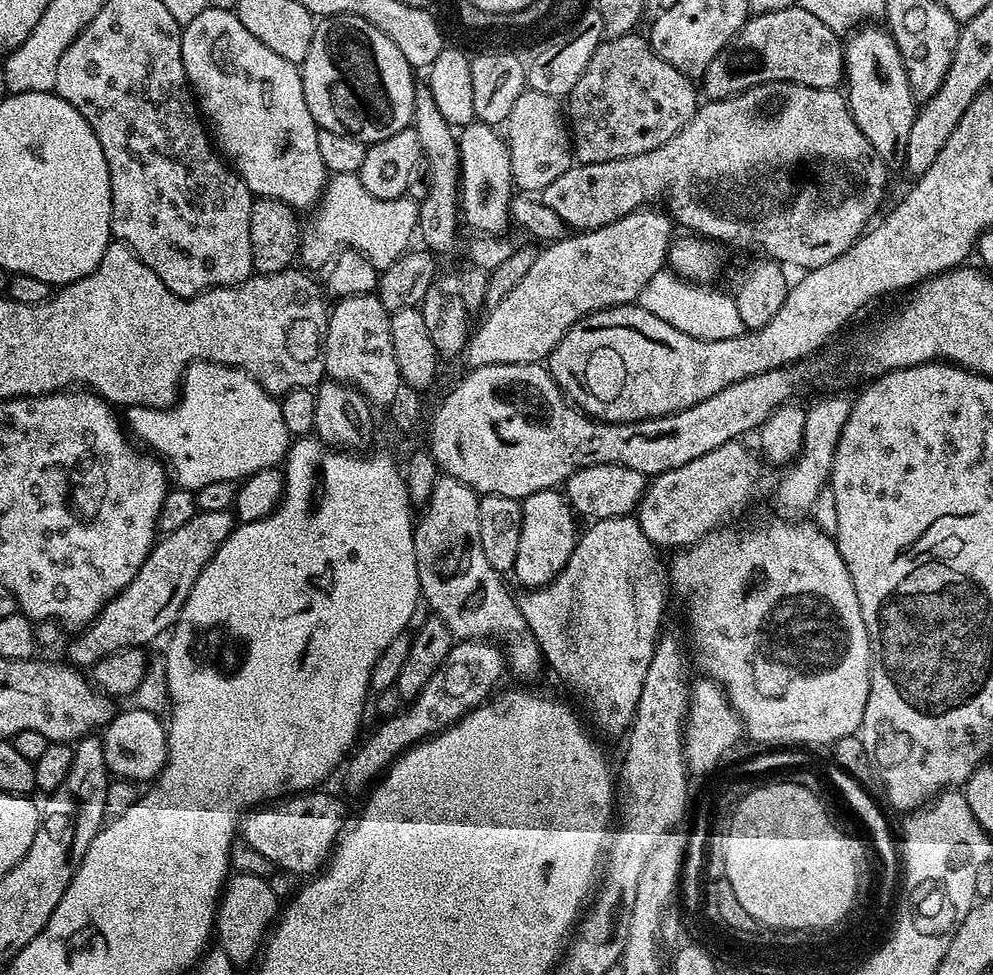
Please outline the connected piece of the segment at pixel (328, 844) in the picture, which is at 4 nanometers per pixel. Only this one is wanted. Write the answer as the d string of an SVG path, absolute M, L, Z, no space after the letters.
M324 790L289 794L267 806L257 806L251 809L240 821L239 835L245 843L262 854L263 858L268 858L277 869L294 871L301 878L308 878L319 873L327 865L346 823L346 816L343 816L343 802L328 792L320 791Z

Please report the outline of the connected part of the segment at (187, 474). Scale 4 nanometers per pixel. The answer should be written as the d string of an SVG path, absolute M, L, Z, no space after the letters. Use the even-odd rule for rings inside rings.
M198 360L188 365L178 399L170 407L132 406L127 412L127 431L149 453L155 454L167 465L171 479L179 487L189 490L197 490L223 480L240 482L258 470L275 468L287 457L290 447L290 434L286 430L286 422L282 422L280 400L267 392L257 380L251 379L248 373L239 370L214 370L209 360Z

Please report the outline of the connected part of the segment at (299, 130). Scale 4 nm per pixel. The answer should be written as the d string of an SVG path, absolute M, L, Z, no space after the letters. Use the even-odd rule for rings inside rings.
M215 6L205 8L204 15L190 24L183 25L180 45L182 46L182 62L188 75L190 91L203 119L206 121L207 127L210 129L211 139L214 141L215 147L234 165L234 170L246 182L246 186L252 191L253 197L281 200L284 204L290 205L293 210L308 207L308 209L311 209L323 195L325 183L329 179L330 173L328 167L322 162L322 154L318 154L318 129L310 114L310 106L306 106L300 68L286 62L286 58L278 58L278 54L274 54L274 50L270 50L270 46L262 46L262 42L258 42L258 38L254 38L254 34L250 34L250 30L246 30L246 26L242 26L242 22L237 18L235 11L228 9L227 12L226 9L215 8Z

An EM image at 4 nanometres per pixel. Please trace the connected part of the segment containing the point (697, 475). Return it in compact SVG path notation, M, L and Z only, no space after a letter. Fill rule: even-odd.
M744 442L723 444L694 462L686 462L686 466L651 477L634 517L658 549L683 550L731 521L728 519L751 498L759 480L760 464Z

